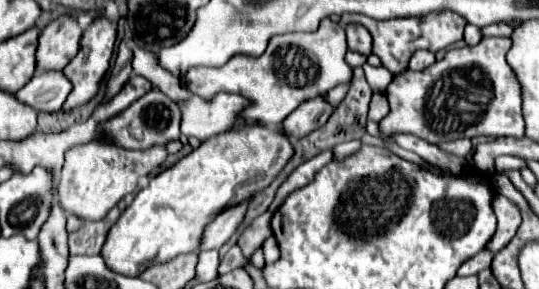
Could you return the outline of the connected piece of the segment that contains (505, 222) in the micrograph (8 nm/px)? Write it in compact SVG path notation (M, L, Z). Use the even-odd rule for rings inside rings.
M497 194L497 198L493 200L493 210L497 214L497 232L495 236L489 240L487 250L499 252L501 248L505 248L511 238L515 236L519 224L521 224L521 212L517 208L517 204L513 204L511 200L507 200L505 196Z

